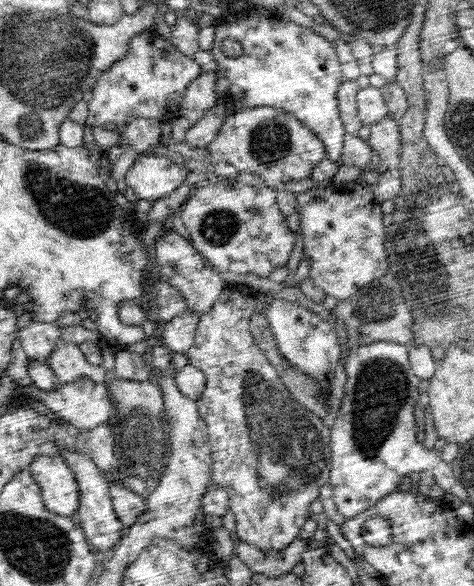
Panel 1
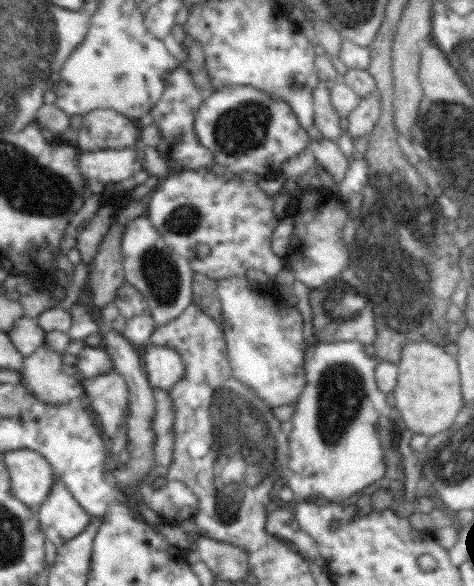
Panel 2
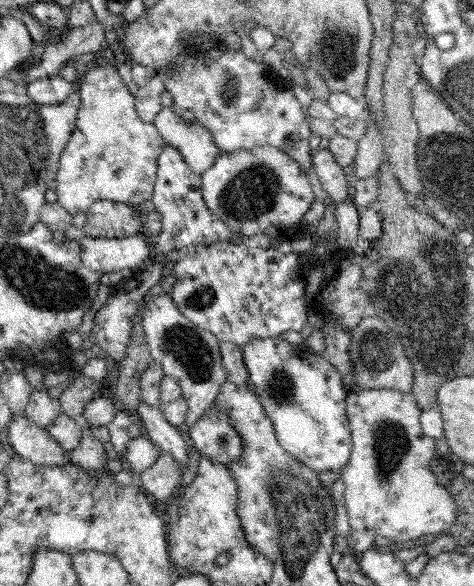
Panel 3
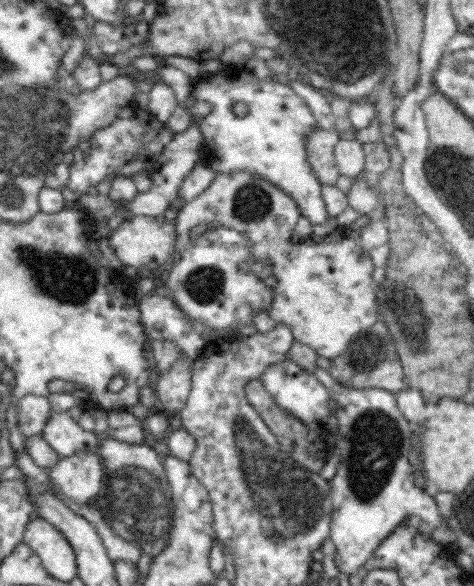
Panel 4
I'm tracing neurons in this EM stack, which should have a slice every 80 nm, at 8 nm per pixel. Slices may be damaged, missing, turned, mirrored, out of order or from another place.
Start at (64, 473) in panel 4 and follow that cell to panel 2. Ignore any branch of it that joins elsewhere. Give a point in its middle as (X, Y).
(43, 374)

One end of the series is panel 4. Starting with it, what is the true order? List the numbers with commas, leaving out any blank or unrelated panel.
4, 1, 2, 3

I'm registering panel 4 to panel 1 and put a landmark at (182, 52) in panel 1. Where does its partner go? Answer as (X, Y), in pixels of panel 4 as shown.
(159, 114)

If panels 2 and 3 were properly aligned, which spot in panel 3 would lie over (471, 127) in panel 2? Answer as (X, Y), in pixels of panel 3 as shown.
(473, 157)

